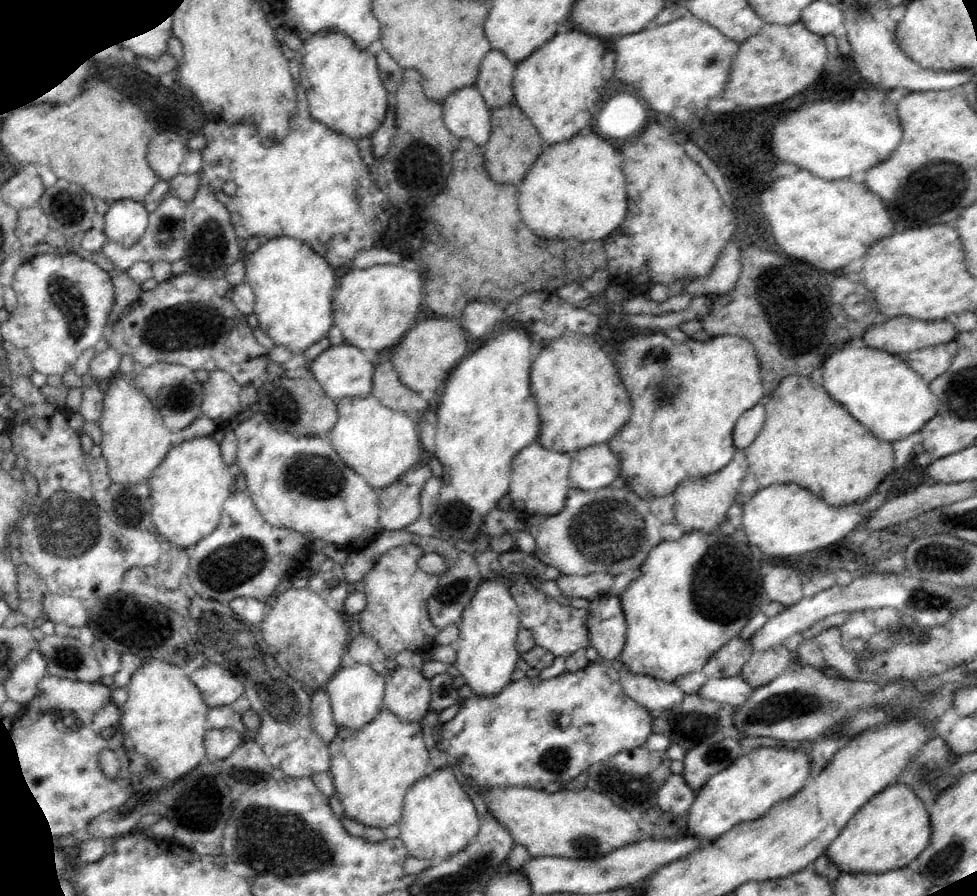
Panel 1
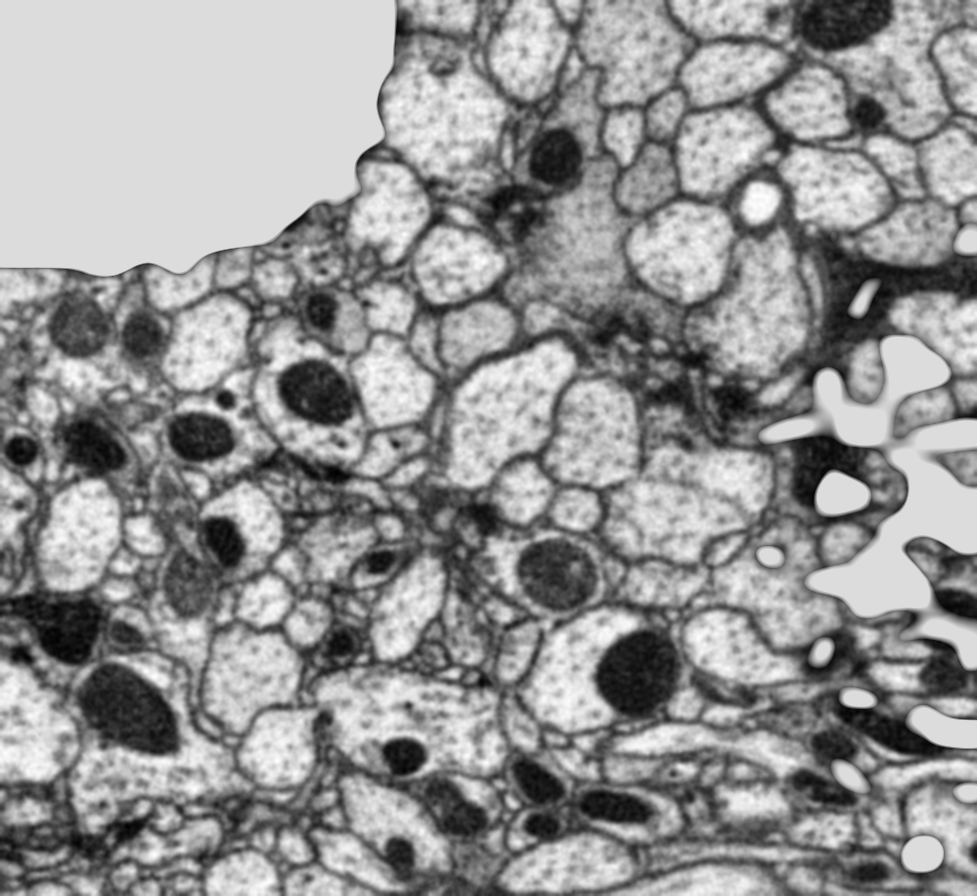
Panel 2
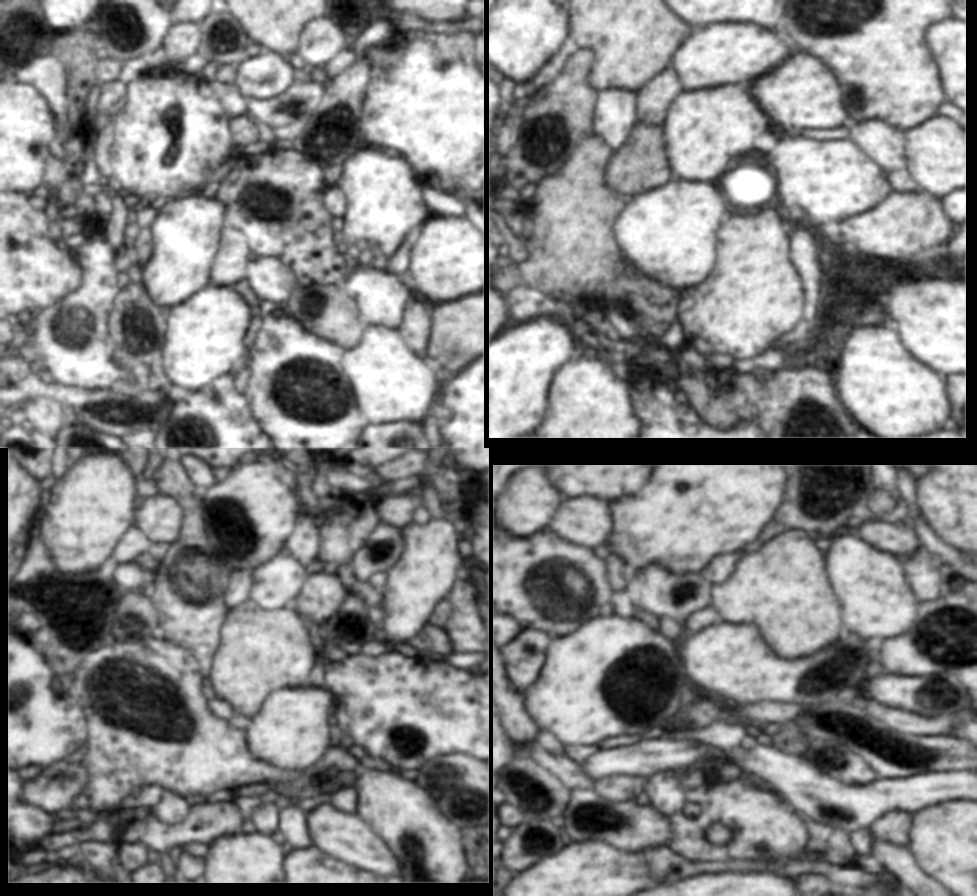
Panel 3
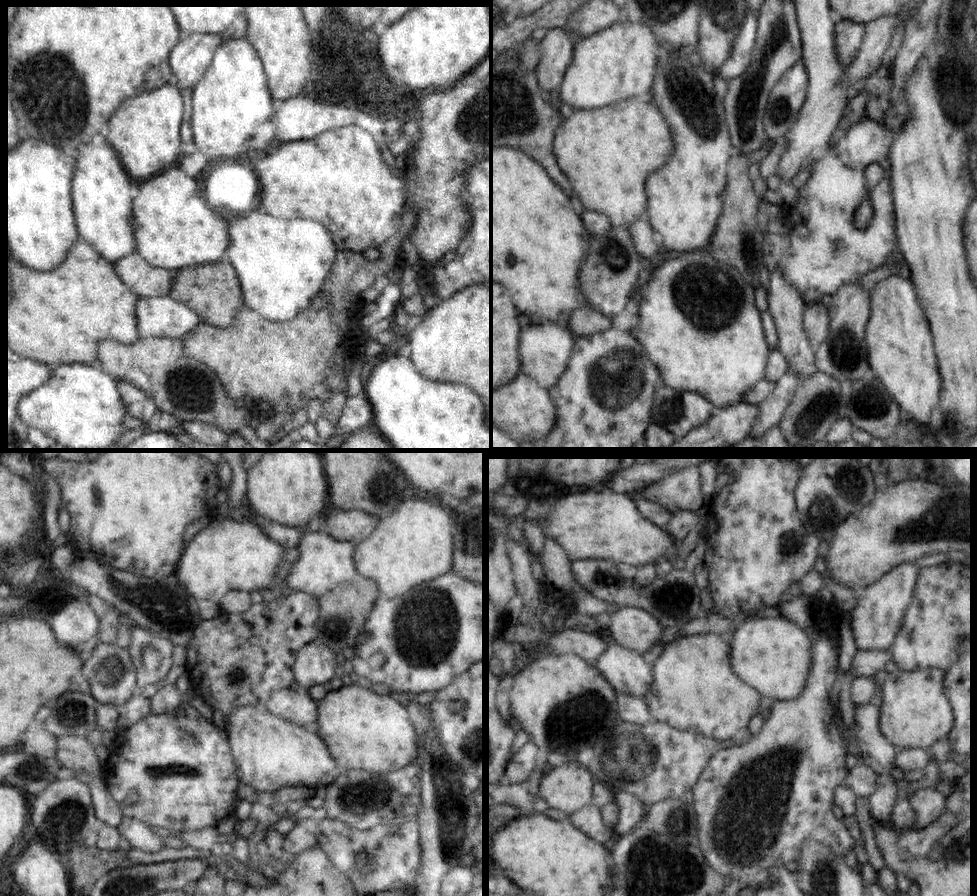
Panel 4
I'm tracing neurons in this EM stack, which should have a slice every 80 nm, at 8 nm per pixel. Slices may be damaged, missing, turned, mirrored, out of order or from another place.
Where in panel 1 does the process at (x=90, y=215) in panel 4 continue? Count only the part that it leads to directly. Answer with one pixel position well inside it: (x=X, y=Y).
(x=525, y=18)

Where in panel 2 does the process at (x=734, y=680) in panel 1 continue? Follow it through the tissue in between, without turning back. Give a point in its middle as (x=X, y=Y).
(x=587, y=770)

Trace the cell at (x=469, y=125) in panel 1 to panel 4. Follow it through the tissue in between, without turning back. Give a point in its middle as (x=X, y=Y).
(x=160, y=318)

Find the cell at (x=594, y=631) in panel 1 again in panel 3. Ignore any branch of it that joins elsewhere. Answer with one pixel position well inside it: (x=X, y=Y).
(x=523, y=659)

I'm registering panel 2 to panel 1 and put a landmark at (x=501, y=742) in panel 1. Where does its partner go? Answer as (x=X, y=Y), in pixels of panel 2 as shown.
(x=366, y=716)

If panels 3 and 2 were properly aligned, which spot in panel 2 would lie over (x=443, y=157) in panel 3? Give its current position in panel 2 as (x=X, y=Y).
(x=448, y=157)

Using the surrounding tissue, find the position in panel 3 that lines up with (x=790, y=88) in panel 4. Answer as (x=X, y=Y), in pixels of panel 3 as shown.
(x=847, y=765)

